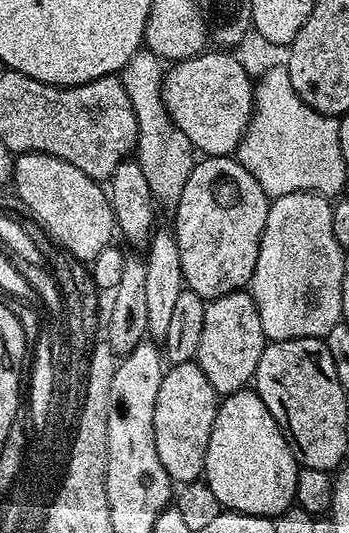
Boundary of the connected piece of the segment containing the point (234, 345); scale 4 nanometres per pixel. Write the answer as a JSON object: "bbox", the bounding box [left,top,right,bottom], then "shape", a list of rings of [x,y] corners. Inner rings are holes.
{"bbox":[195,292,265,395],"shape":[[[251,292],[227,293],[211,298],[206,304],[206,319],[202,322],[202,339],[198,342],[195,362],[202,367],[202,375],[210,379],[210,387],[214,387],[217,395],[236,393],[255,378],[265,344],[262,319],[258,319],[258,307]]]}

